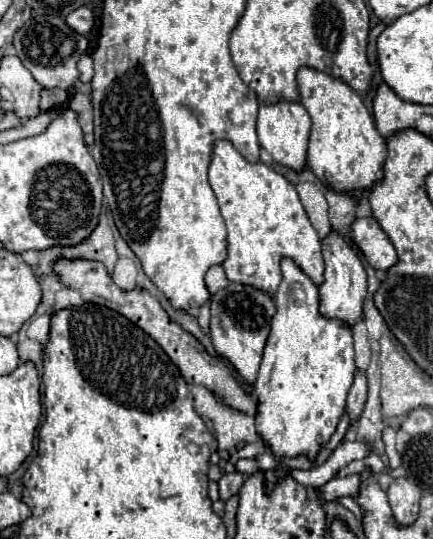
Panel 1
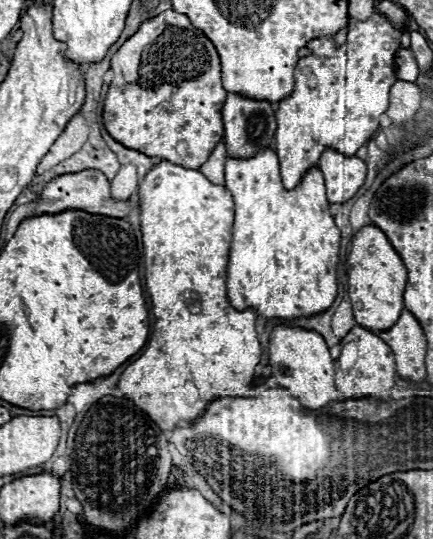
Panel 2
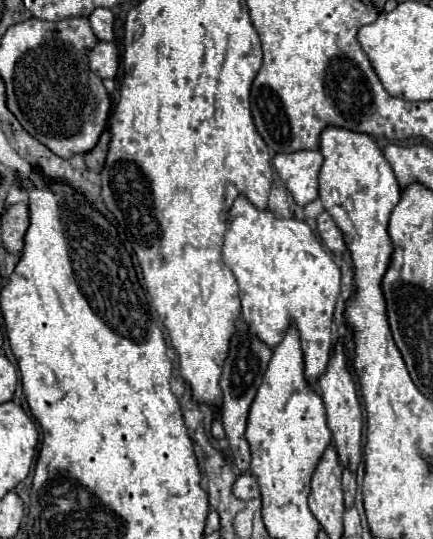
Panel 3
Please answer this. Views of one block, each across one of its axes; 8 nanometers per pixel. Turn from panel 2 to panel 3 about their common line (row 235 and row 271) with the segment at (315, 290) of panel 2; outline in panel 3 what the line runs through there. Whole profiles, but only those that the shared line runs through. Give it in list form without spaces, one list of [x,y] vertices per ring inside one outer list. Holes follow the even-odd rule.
[[[238,196],[228,210],[228,230],[224,237],[222,256],[226,266],[234,272],[240,288],[240,302],[242,302],[242,318],[248,322],[250,330],[266,342],[270,348],[282,342],[288,324],[296,322],[300,330],[304,360],[306,360],[306,378],[310,384],[316,384],[322,370],[330,360],[332,348],[332,326],[336,298],[340,294],[340,268],[334,264],[332,255],[325,250],[314,236],[312,228],[296,218],[278,218],[270,210],[258,210],[246,196]]]

